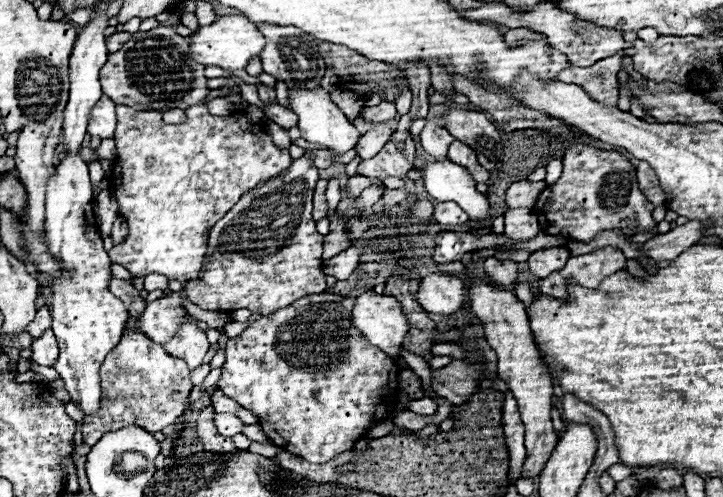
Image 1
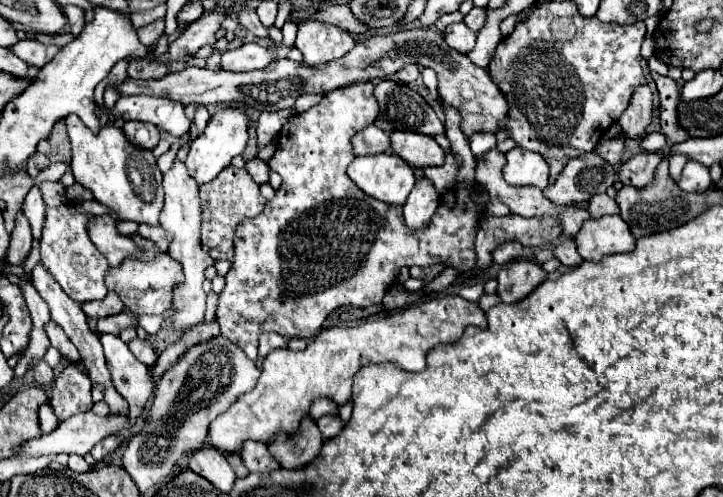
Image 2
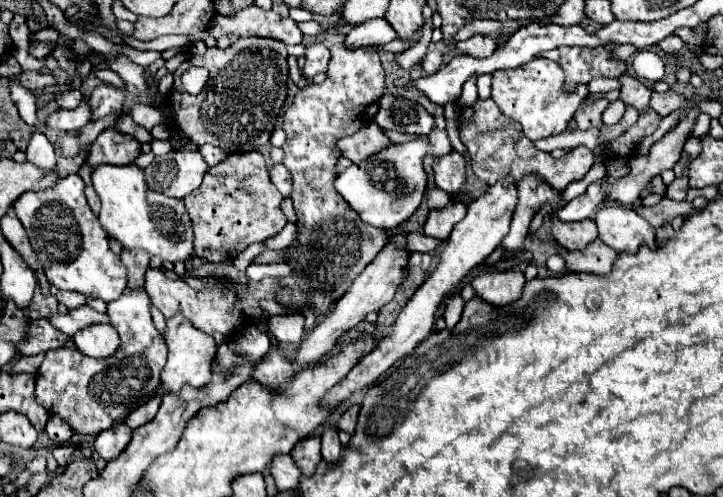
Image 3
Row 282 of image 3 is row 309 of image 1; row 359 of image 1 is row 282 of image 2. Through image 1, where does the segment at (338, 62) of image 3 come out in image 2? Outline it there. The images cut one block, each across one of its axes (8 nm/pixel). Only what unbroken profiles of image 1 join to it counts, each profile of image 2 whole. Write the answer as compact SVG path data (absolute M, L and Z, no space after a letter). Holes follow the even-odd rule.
M368 82L364 86L346 86L344 90L334 90L332 94L324 94L322 100L312 106L310 110L302 112L302 114L294 114L280 130L278 134L278 148L276 148L276 154L270 158L268 166L278 172L282 176L282 186L280 190L276 190L276 196L274 200L270 200L264 208L264 212L252 220L244 220L240 222L240 226L236 228L236 236L234 236L234 260L232 260L232 268L230 272L226 274L226 286L224 290L220 292L220 304L218 304L218 312L216 312L216 322L220 324L220 334L224 338L228 338L230 342L234 342L236 346L240 346L244 350L244 354L256 362L256 352L258 352L258 338L260 334L264 332L278 332L278 334L284 334L286 338L314 338L324 320L328 318L330 312L334 312L336 308L340 306L354 306L354 308L368 308L368 306L374 306L374 304L380 304L382 298L384 298L384 292L390 288L390 284L396 280L398 276L398 270L402 266L432 266L432 264L446 264L446 266L454 266L456 270L460 272L468 272L474 268L474 262L476 262L476 254L474 254L474 238L476 238L476 230L478 230L478 208L476 208L476 192L478 192L478 186L476 182L470 184L470 186L464 186L464 184L454 184L448 192L442 194L442 202L432 218L432 224L428 224L424 230L420 232L412 232L404 226L404 218L402 218L402 208L398 206L388 206L380 200L374 200L370 196L366 196L346 174L346 168L348 164L356 158L354 152L352 152L352 142L350 138L364 130L366 126L370 126L374 120L376 120L376 114L379 114L378 102L374 98L374 84Z

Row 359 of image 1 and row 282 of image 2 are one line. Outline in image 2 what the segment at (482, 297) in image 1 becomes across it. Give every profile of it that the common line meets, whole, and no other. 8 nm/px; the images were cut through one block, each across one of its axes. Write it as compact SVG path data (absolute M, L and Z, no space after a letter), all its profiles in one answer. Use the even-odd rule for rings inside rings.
M518 260L506 264L498 272L496 280L498 280L496 294L500 302L512 304L518 302L520 298L526 298L536 286L540 286L546 280L546 272L536 262Z

